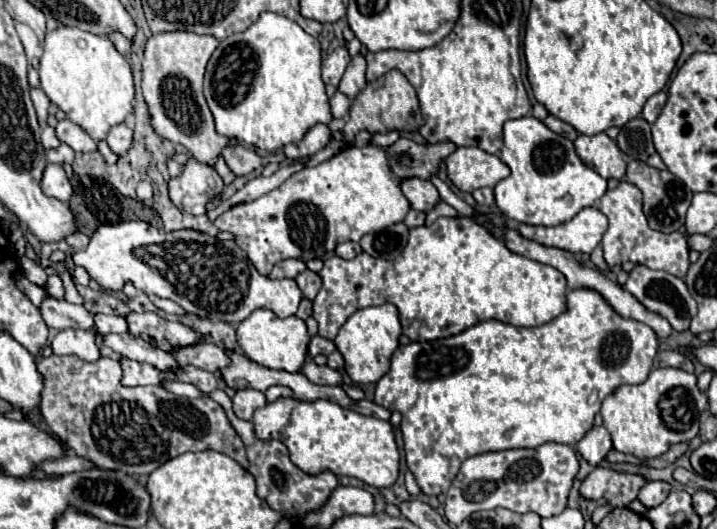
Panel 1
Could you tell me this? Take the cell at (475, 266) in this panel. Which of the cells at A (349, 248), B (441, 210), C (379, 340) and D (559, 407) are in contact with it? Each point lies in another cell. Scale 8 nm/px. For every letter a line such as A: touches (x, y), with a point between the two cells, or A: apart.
A: touches (347, 259)
B: touches (441, 217)
C: touches (367, 307)
D: touches (499, 321)

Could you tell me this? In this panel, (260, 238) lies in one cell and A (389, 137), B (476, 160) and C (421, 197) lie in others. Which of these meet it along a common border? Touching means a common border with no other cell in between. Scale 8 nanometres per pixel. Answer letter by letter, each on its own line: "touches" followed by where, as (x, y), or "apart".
A: touches (385, 145)
B: touches (451, 154)
C: touches (404, 192)

